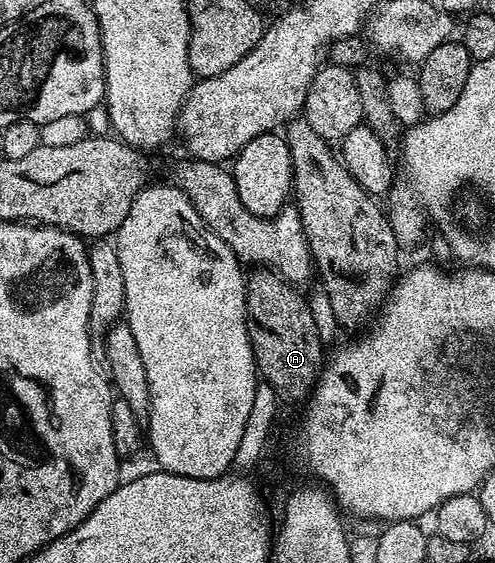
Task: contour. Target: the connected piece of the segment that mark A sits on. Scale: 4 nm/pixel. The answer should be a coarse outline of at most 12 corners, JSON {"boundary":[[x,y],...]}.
{"boundary":[[247,277],[258,374],[283,400],[313,392],[327,353],[306,294]]}

